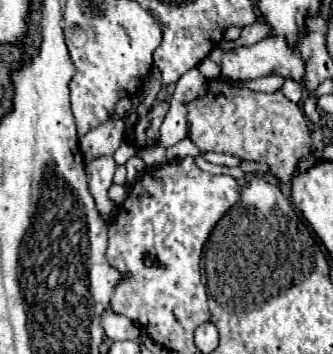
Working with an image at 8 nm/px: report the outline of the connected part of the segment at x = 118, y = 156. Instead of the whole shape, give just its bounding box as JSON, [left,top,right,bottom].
[115,143,137,165]

